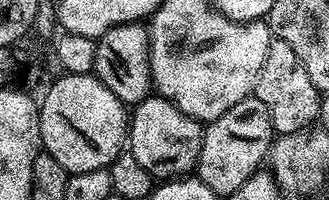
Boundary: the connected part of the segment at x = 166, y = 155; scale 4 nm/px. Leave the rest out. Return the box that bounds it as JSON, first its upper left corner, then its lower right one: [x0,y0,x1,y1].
[126,94,203,178]

